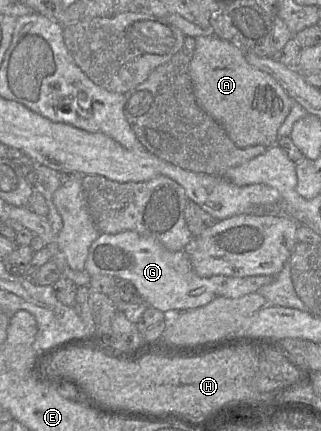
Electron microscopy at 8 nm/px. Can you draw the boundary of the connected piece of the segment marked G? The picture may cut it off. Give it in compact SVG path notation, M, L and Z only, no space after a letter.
M135 231L101 233L89 248L85 270L90 276L109 275L130 282L147 307L163 313L169 310L193 310L205 306L216 297L240 298L257 292L260 287L275 279L274 276L266 275L242 278L223 275L200 277L194 272L186 250L171 252L155 239Z

